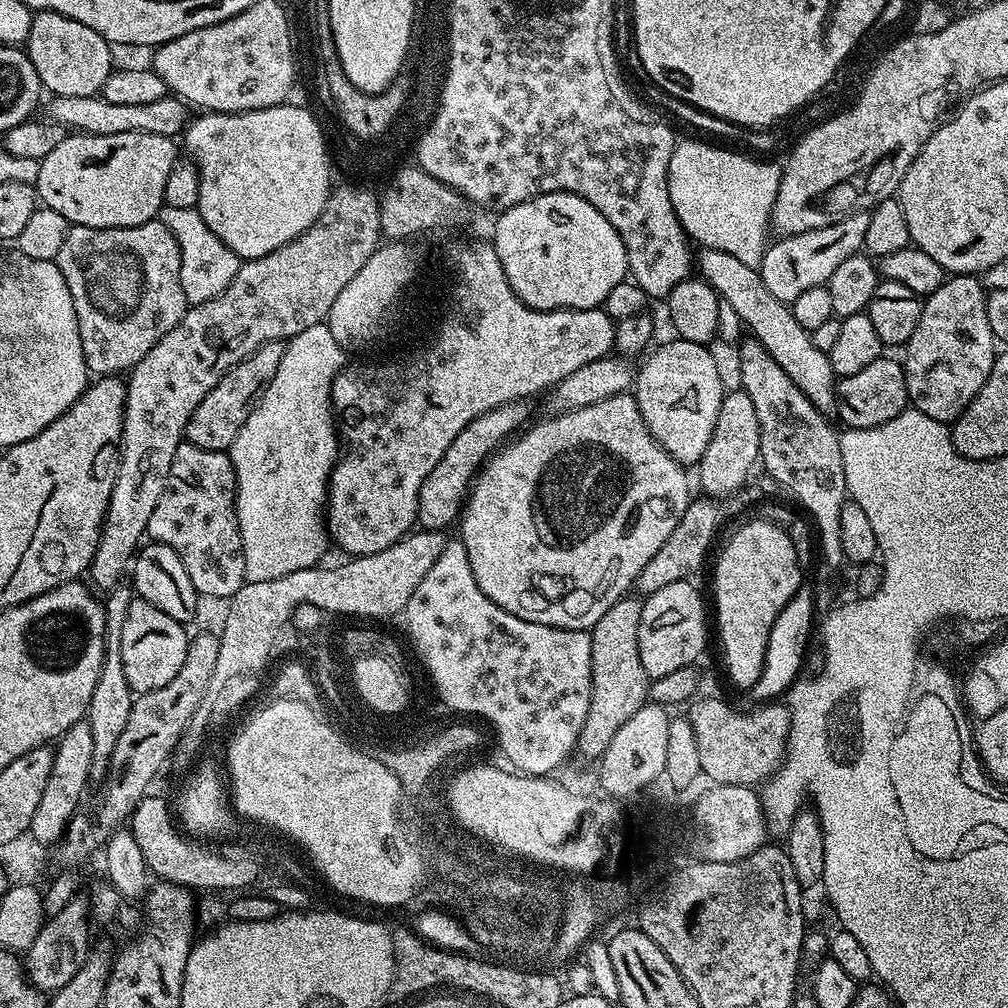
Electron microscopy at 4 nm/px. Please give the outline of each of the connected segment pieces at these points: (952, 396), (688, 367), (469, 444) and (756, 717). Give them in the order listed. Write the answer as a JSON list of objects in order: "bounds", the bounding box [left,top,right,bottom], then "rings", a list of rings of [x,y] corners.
[{"bounds":[903,274,998,425],"rings":[[[952,274],[931,292],[903,349],[911,407],[946,425],[958,419],[982,390],[998,355],[998,341],[986,318],[986,288],[976,280],[972,274]]]},{"bounds":[634,339,726,466],"rings":[[[671,339],[643,357],[644,365],[639,365],[634,376],[634,395],[653,438],[680,464],[696,466],[710,446],[726,385],[720,381],[720,368],[705,345]]]},{"bounds":[416,400,528,532],"rings":[[[528,400],[506,402],[470,422],[454,442],[450,442],[450,450],[430,470],[426,482],[422,482],[420,491],[420,509],[416,511],[419,527],[425,532],[444,532],[455,525],[462,515],[466,497],[482,467],[482,465],[511,437],[517,433],[528,418]]]},{"bounds":[690,700,792,786],"rings":[[[700,700],[691,705],[690,719],[694,726],[694,736],[698,738],[698,759],[702,761],[701,773],[717,784],[746,784],[749,786],[763,785],[778,769],[784,759],[784,749],[788,746],[788,731],[792,725],[792,716],[788,712],[787,703],[764,702],[752,706],[749,712],[739,712],[731,708],[724,700]]]}]

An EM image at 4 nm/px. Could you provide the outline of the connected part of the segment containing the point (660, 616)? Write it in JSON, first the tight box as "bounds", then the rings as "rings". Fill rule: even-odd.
{"bounds":[638,582,707,681],"rings":[[[670,582],[670,586],[662,586],[662,590],[651,593],[644,600],[642,622],[638,626],[638,654],[642,658],[642,670],[646,670],[649,681],[662,678],[674,670],[682,670],[682,666],[696,664],[707,640],[704,600],[692,582]]]}

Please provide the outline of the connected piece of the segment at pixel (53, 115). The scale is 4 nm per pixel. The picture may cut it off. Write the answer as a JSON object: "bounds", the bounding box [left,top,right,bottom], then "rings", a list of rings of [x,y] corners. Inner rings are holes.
{"bounds":[47,94,189,138],"rings":[[[169,94],[158,98],[158,102],[138,102],[138,106],[123,102],[106,102],[103,96],[52,96],[49,99],[47,119],[86,136],[109,136],[110,134],[130,134],[145,132],[146,134],[162,134],[173,138],[181,135],[182,129],[189,123],[189,109],[185,101]]]}

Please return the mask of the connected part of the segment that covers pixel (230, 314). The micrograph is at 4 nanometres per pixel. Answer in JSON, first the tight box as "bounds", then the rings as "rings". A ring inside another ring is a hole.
{"bounds":[90,184,381,590],"rings":[[[344,184],[338,188],[329,191],[322,214],[318,214],[316,221],[302,235],[278,246],[278,250],[270,250],[270,254],[243,261],[238,274],[234,274],[234,282],[230,282],[230,286],[226,286],[218,298],[191,305],[178,326],[174,326],[174,330],[161,338],[149,350],[146,358],[142,358],[142,362],[135,364],[127,373],[120,469],[110,494],[104,529],[100,531],[100,541],[90,569],[91,583],[97,589],[111,590],[121,583],[123,576],[120,575],[123,572],[125,575],[138,551],[138,545],[145,539],[150,514],[154,514],[154,506],[158,506],[158,498],[162,498],[168,481],[174,450],[184,440],[190,414],[198,410],[198,402],[202,402],[202,398],[206,398],[206,394],[218,386],[218,382],[235,364],[245,360],[266,342],[287,342],[302,334],[302,330],[321,323],[327,317],[330,306],[334,306],[334,298],[342,294],[346,282],[350,282],[350,278],[354,278],[354,274],[366,266],[366,258],[370,258],[370,254],[381,247],[380,202],[377,193],[372,193],[368,188],[359,188],[356,184]]]}

